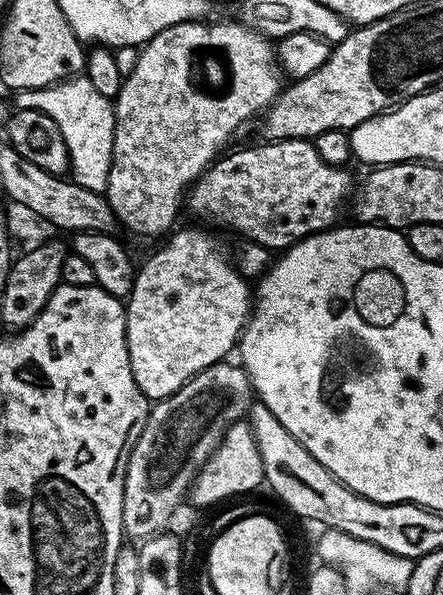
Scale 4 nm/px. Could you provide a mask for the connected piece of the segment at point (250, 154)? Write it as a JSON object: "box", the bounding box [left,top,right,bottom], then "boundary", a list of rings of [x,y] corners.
{"box":[186,140,354,250],"boundary":[[[269,140],[259,142],[253,148],[229,151],[213,160],[186,193],[186,208],[200,220],[233,228],[245,240],[253,240],[273,250],[287,250],[293,244],[319,232],[337,227],[340,211],[345,211],[354,192],[354,180],[347,167],[330,166],[322,162],[315,143],[307,140]]]}

